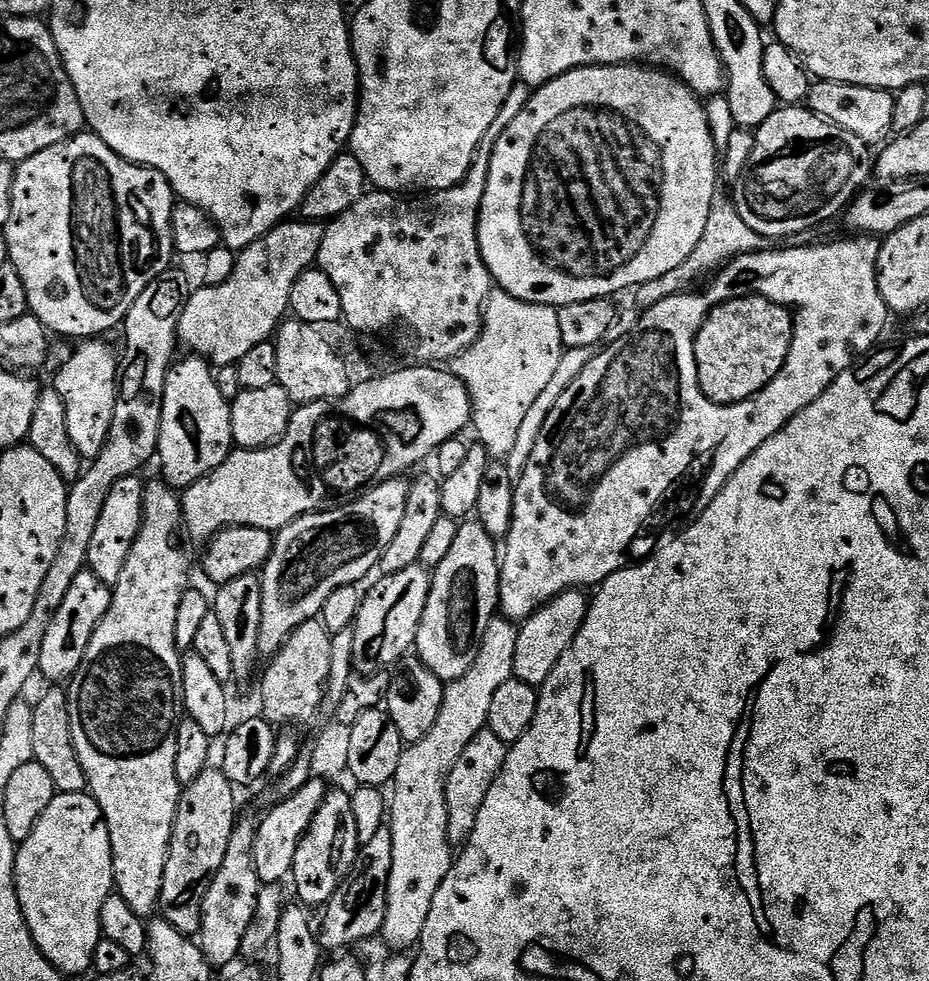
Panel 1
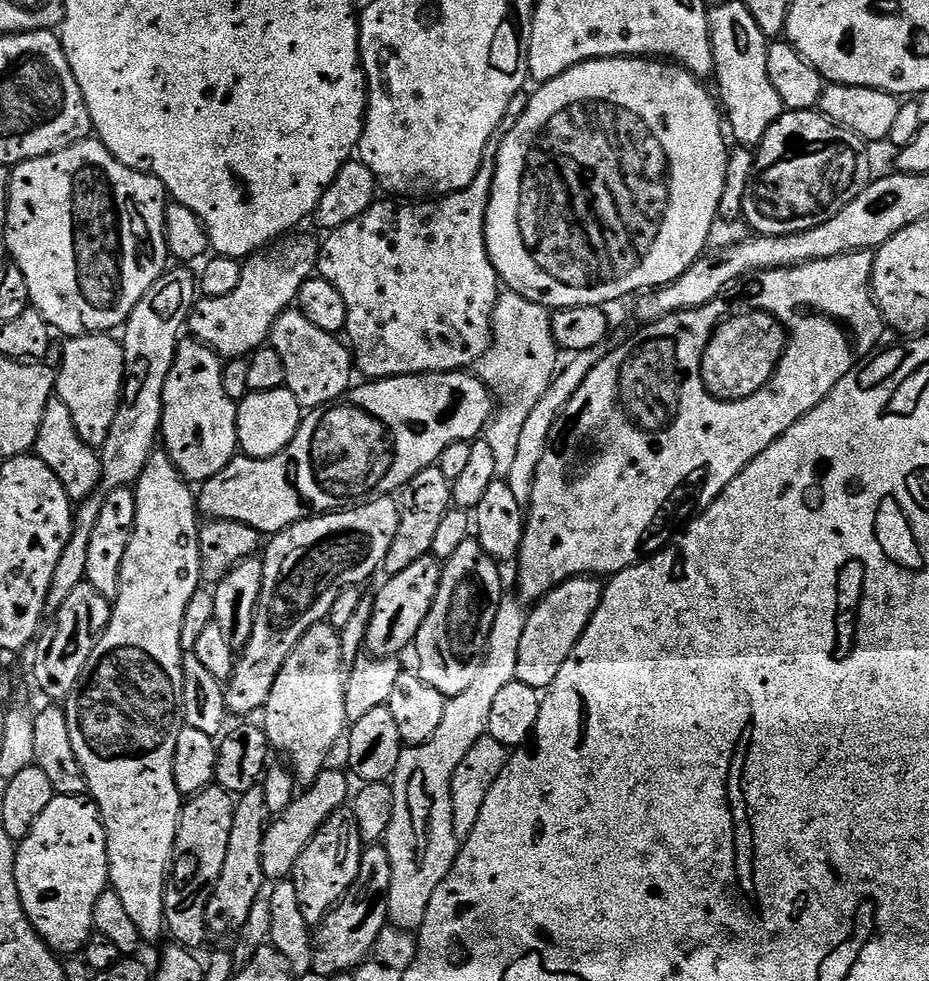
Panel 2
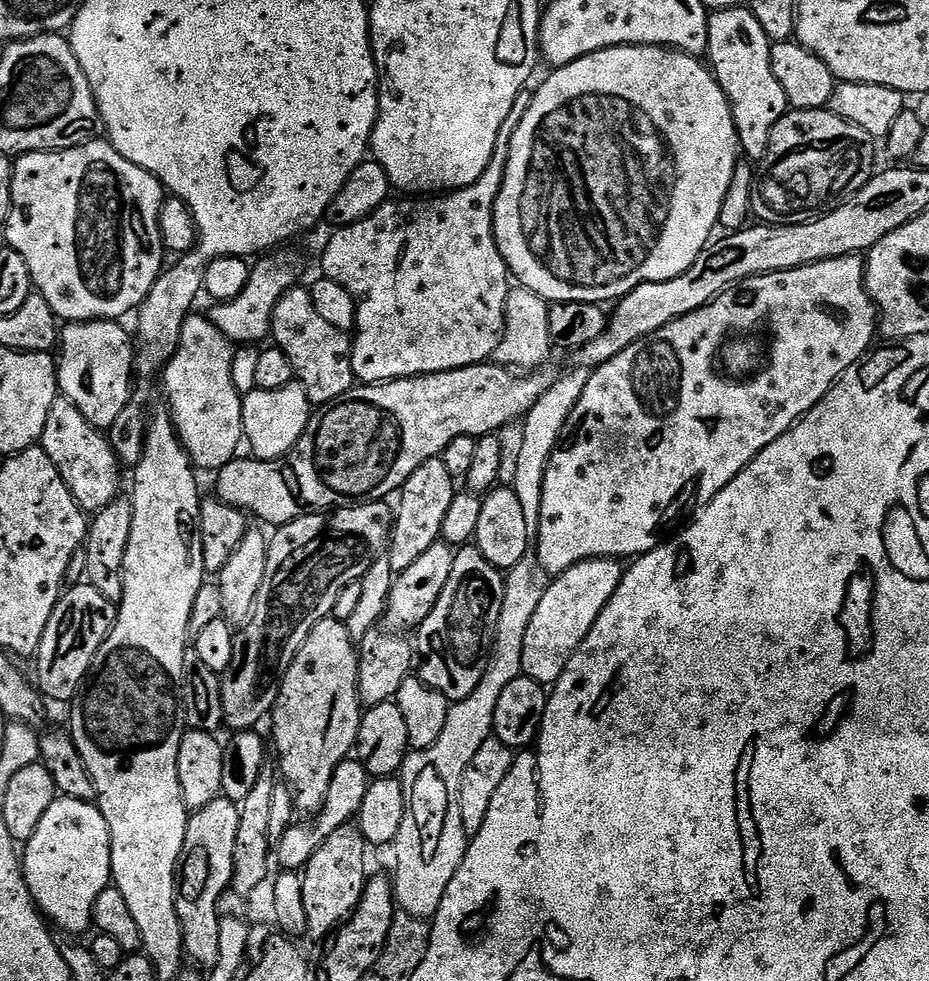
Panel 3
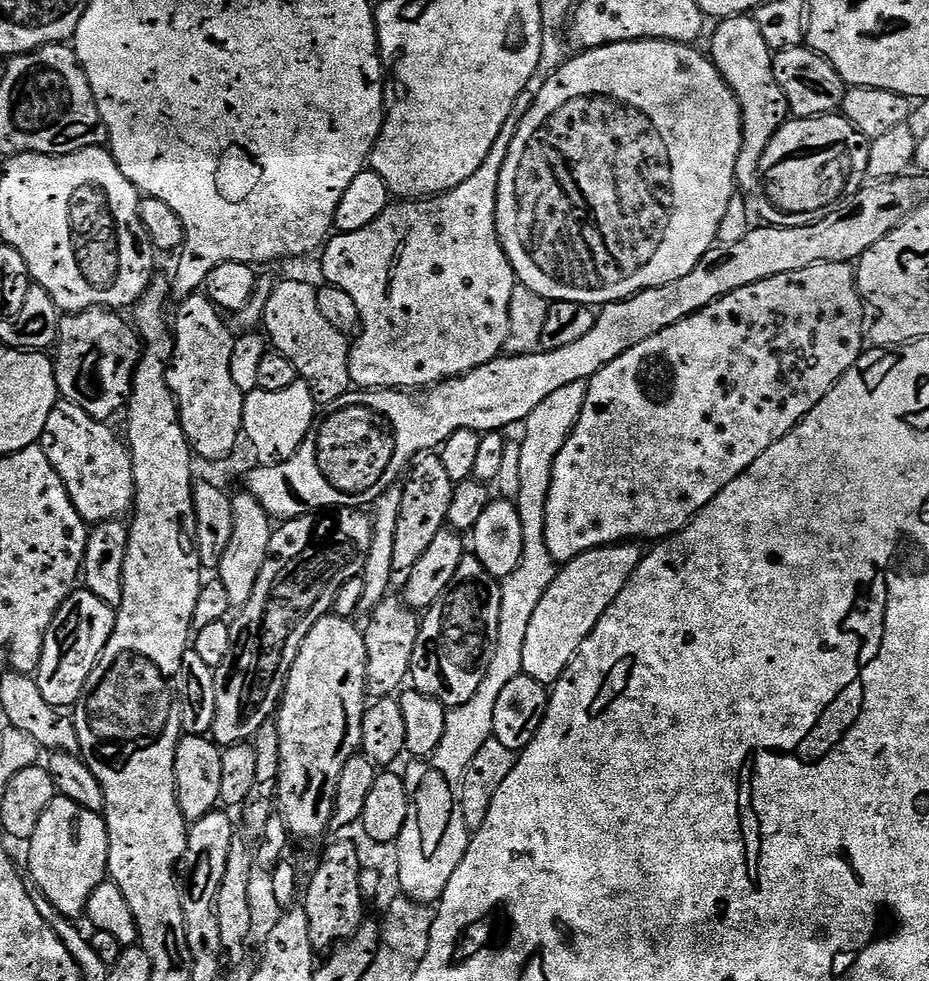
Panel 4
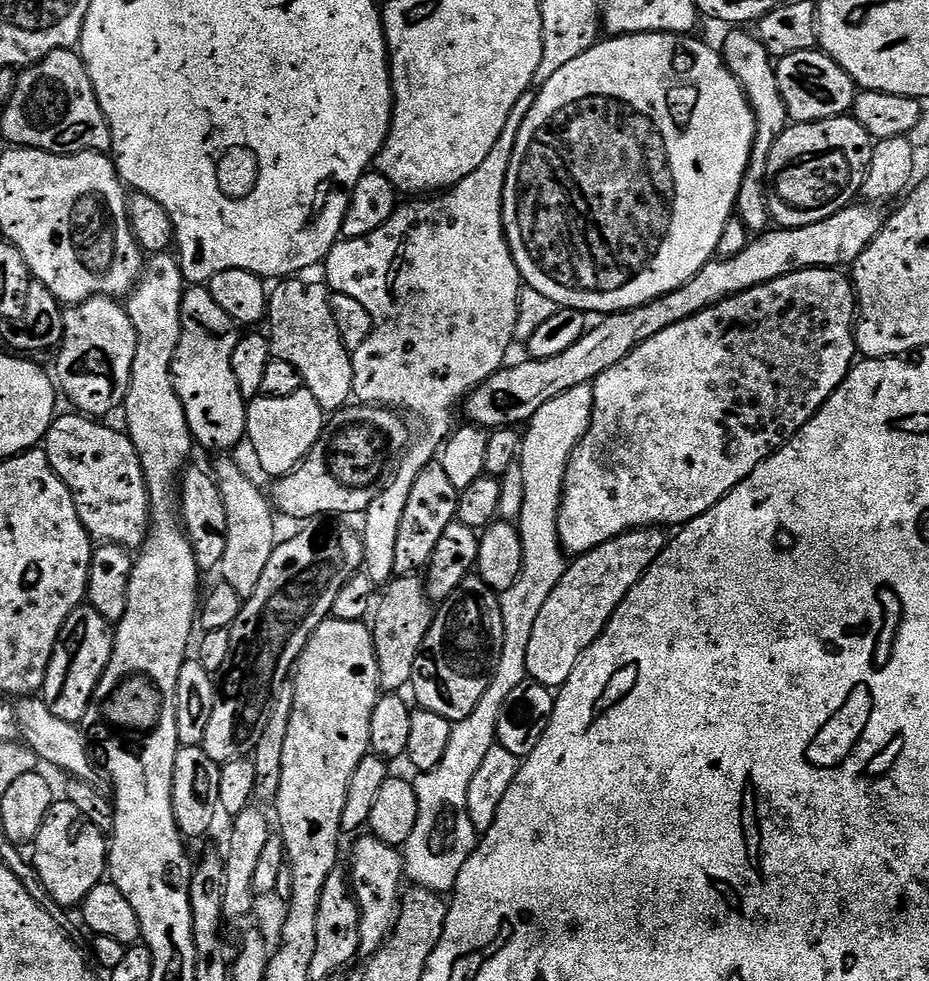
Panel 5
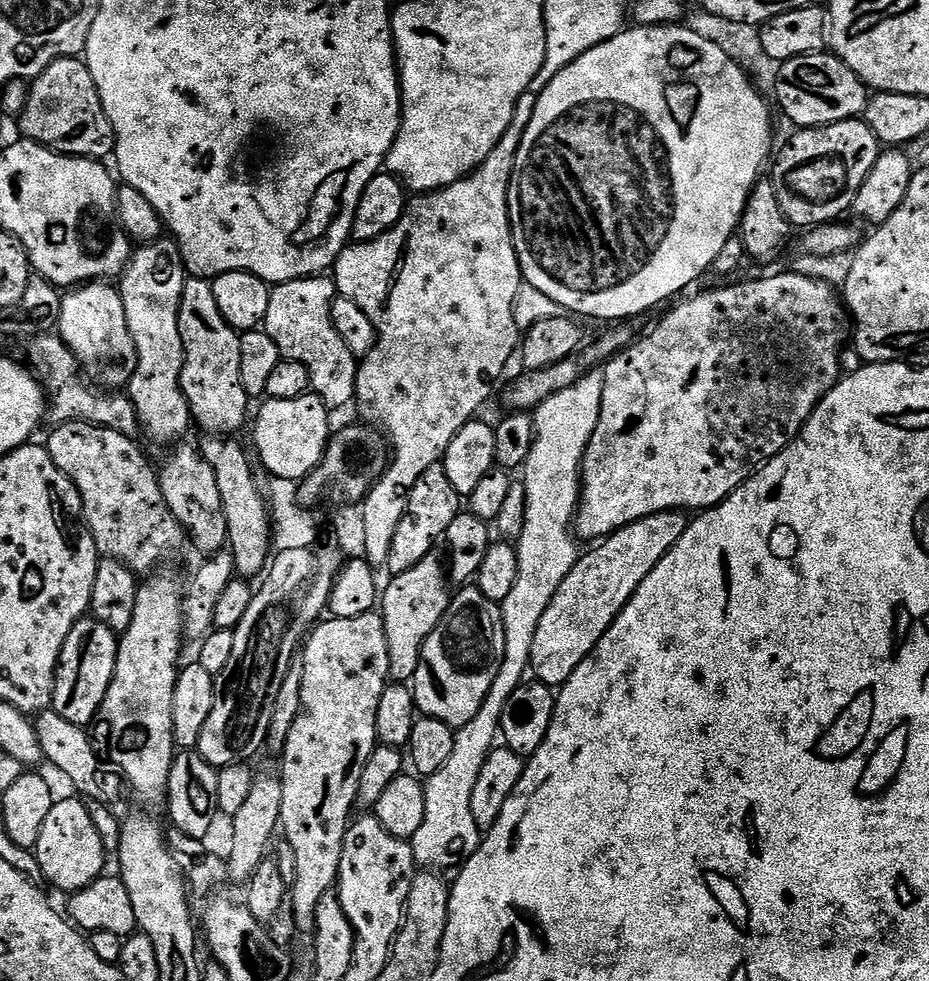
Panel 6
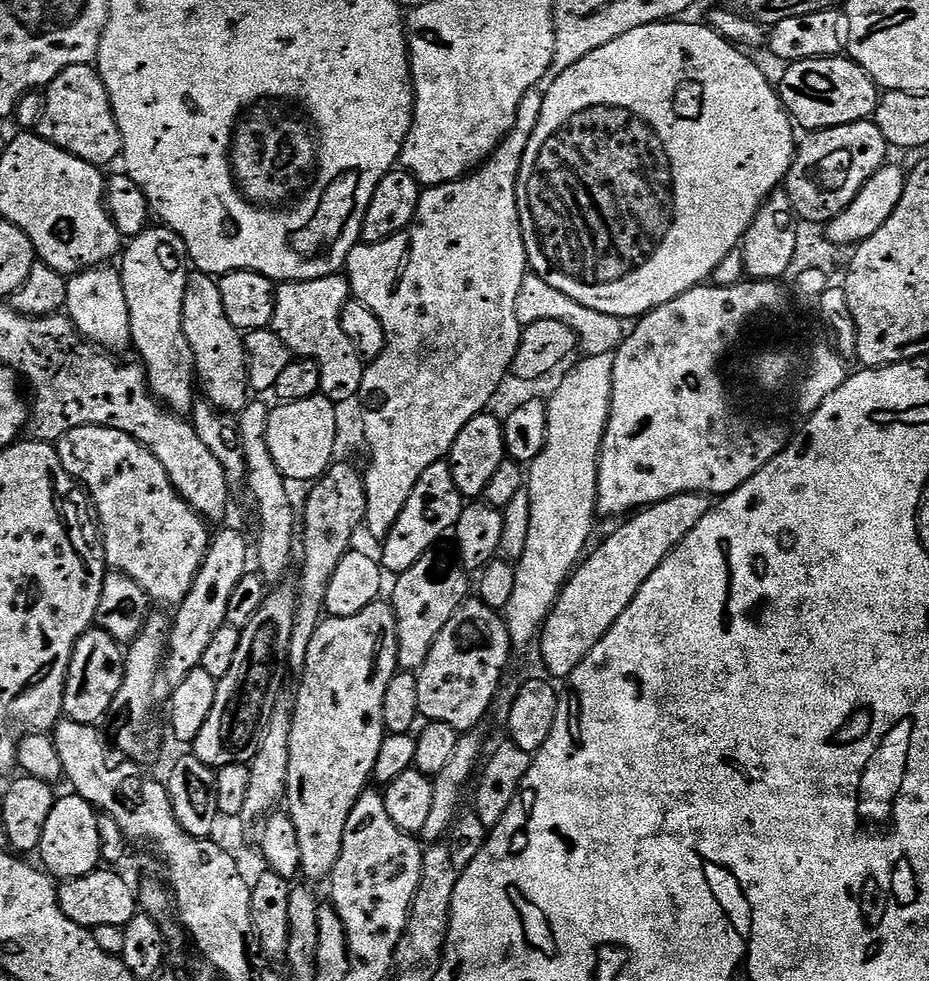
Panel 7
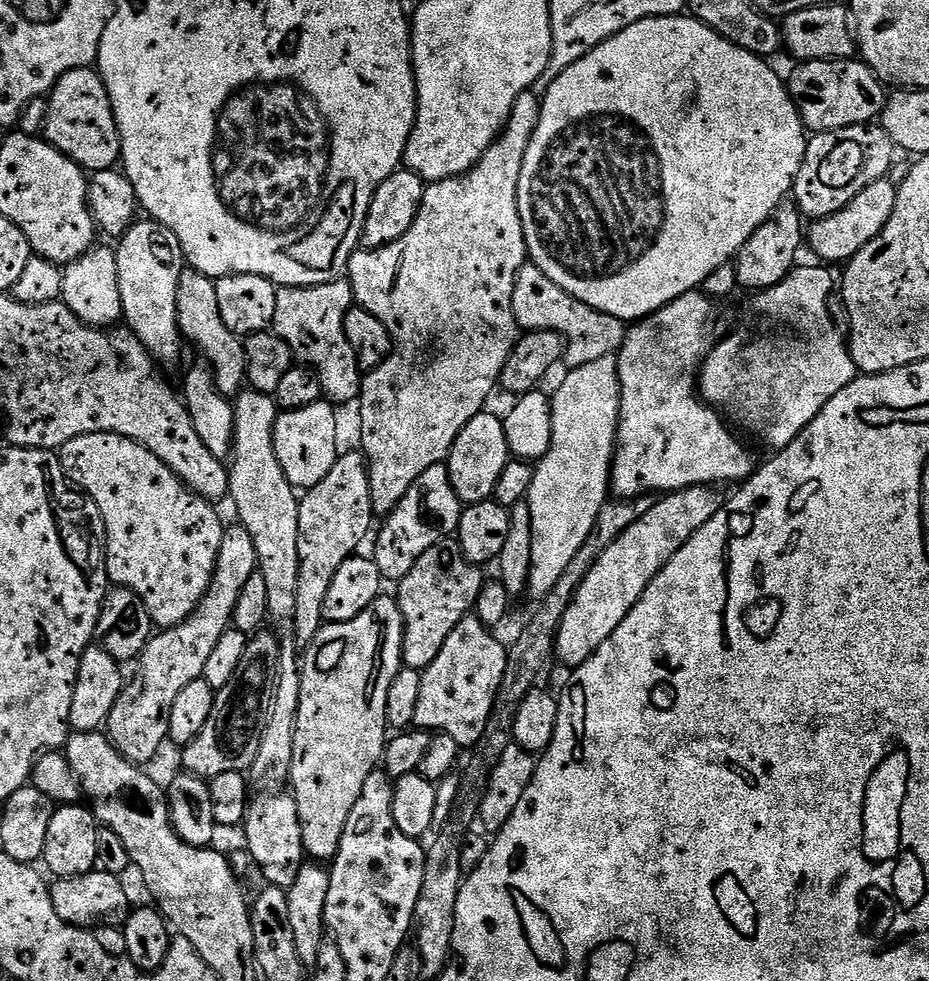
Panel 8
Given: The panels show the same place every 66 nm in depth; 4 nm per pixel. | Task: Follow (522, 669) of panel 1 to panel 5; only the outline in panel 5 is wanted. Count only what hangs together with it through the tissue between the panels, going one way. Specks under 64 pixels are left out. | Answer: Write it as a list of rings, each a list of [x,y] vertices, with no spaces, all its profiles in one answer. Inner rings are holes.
[[[660,526],[623,532],[610,542],[598,545],[593,552],[575,557],[565,567],[562,582],[558,582],[550,598],[546,598],[530,634],[526,670],[531,679],[553,690],[559,690],[568,681],[570,674],[574,674],[578,658],[582,658],[586,649],[599,638],[614,610],[618,610],[626,594],[630,594],[632,587],[670,543],[664,532],[665,529]]]

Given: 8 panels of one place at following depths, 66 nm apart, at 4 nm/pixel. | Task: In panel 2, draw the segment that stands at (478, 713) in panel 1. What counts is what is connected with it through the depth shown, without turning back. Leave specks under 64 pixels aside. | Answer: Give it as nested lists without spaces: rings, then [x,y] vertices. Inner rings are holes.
[[[505,595],[498,606],[498,614],[494,614],[488,649],[484,652],[484,661],[478,666],[478,674],[466,690],[445,699],[442,723],[432,737],[425,744],[405,747],[400,753],[396,773],[390,781],[393,816],[386,835],[392,863],[388,919],[395,927],[419,929],[428,913],[430,898],[434,898],[434,890],[438,890],[456,861],[458,841],[454,834],[452,801],[454,770],[458,770],[462,758],[470,754],[474,742],[488,735],[490,709],[506,682],[516,679],[518,645],[522,643],[522,630],[526,630],[527,621],[525,605],[515,595]]]

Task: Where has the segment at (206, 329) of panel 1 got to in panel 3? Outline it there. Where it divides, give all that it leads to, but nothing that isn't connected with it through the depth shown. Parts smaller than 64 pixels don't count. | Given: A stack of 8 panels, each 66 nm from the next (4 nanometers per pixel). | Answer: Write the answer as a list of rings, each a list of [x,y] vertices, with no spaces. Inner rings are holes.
[[[273,250],[261,255],[251,265],[246,282],[246,290],[238,294],[238,298],[226,300],[215,305],[210,312],[212,324],[218,328],[226,339],[236,346],[256,346],[259,340],[268,340],[272,330],[272,315],[274,306],[291,288],[297,287],[300,276],[300,256],[288,250]],[[257,263],[257,264],[256,264]]]

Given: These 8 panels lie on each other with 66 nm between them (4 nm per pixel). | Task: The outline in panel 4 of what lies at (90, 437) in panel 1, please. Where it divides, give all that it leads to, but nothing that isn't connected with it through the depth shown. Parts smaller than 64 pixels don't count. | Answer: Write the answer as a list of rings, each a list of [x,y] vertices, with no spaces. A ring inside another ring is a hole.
[[[91,308],[88,312],[68,314],[60,322],[60,338],[54,348],[59,395],[65,401],[90,414],[95,420],[111,421],[116,411],[127,405],[132,395],[132,376],[136,373],[136,364],[140,361],[142,341],[133,325],[123,320],[123,315],[103,308]]]

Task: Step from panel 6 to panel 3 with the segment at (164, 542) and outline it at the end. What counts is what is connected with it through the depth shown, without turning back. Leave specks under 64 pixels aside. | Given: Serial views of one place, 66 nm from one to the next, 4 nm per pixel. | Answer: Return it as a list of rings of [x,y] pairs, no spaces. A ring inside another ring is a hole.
[[[58,398],[50,406],[45,430],[39,438],[39,443],[50,462],[54,462],[58,474],[62,474],[62,482],[66,482],[81,512],[100,512],[111,500],[121,495],[122,465],[117,460],[107,435],[90,422],[86,422],[86,418],[82,418],[80,411],[68,400]]]

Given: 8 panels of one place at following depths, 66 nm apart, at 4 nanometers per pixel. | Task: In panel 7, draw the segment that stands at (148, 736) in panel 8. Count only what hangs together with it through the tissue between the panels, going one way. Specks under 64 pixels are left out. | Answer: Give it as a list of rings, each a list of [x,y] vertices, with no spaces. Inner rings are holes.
[[[225,527],[223,530],[225,532],[220,532],[211,537],[209,546],[208,546],[208,552],[204,556],[204,561],[202,562],[202,566],[200,567],[200,570],[198,574],[196,575],[196,578],[194,580],[194,586],[190,588],[190,594],[186,596],[184,601],[182,601],[179,606],[175,609],[176,617],[173,615],[170,620],[170,631],[168,633],[168,650],[164,658],[164,667],[162,669],[162,676],[165,681],[169,680],[169,685],[175,686],[182,682],[182,678],[186,678],[186,674],[190,674],[195,670],[196,668],[200,667],[200,663],[202,662],[202,658],[206,654],[206,650],[210,650],[210,642],[214,642],[214,634],[218,634],[218,630],[220,628],[225,627],[228,623],[228,619],[226,618],[226,606],[230,606],[230,596],[234,594],[234,586],[238,586],[238,582],[242,582],[242,578],[244,576],[249,575],[250,568],[248,568],[248,560],[250,564],[250,542],[244,538],[243,534],[240,532],[235,532],[234,529]]]

